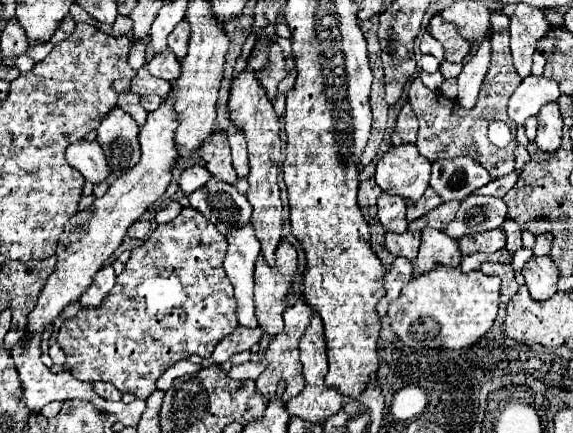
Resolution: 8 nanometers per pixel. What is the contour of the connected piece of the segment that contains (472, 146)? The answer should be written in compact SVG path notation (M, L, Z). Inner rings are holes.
M507 31L491 35L491 65L489 65L489 71L485 75L479 99L477 99L473 109L467 111L467 109L459 107L457 101L447 99L441 91L429 91L429 87L425 87L421 83L421 79L415 77L411 83L411 89L409 89L409 103L411 103L411 107L419 119L419 137L415 143L417 149L429 161L469 155L469 157L477 159L489 171L491 177L509 175L509 171L513 171L513 149L517 147L517 141L499 149L487 139L487 127L493 121L503 121L503 123L509 123L513 127L513 133L515 133L517 127L507 115L507 99L511 97L511 93L515 91L515 87L519 83L521 83L521 77L515 71L513 61L511 61L509 33Z

